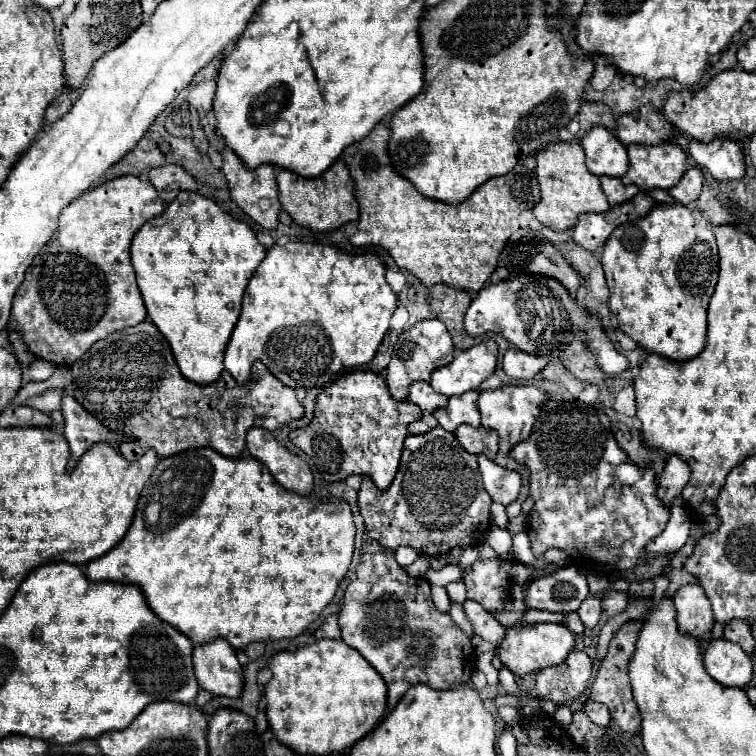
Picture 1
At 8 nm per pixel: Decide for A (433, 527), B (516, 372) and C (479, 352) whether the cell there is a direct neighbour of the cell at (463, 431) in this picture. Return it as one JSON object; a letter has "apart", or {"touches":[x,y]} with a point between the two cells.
{"A":{"touches":[461,445]},"B":"apart","C":"apart"}

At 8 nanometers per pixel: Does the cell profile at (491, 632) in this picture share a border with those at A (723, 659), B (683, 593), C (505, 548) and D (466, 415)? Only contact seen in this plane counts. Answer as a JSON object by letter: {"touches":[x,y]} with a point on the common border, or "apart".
{"A":"apart","B":"apart","C":"apart","D":"apart"}

